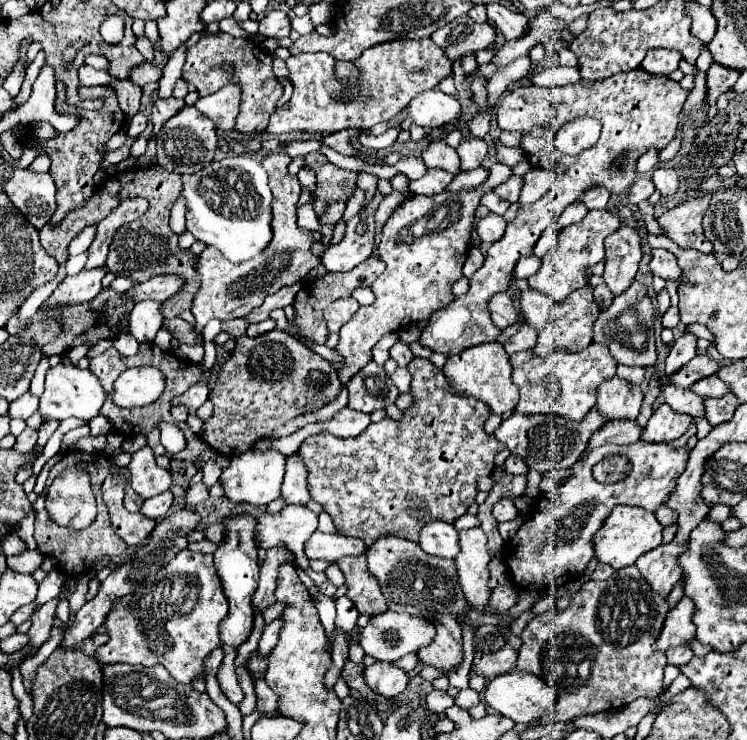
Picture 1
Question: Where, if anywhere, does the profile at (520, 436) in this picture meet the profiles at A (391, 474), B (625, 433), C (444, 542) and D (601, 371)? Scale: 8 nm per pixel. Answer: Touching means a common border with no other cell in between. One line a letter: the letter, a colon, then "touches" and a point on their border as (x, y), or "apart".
A: touches (500, 441)
B: touches (591, 438)
C: apart
D: touches (568, 417)

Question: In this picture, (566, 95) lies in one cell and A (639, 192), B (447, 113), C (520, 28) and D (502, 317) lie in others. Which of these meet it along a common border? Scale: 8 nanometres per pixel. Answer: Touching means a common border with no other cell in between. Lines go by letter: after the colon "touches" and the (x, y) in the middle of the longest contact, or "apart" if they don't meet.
A: touches (630, 185)
B: apart
C: apart
D: touches (489, 310)

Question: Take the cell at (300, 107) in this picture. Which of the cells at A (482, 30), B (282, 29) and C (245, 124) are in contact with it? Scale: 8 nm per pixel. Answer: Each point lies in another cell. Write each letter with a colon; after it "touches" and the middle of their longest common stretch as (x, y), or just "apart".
A: touches (441, 48)
B: apart
C: touches (268, 120)

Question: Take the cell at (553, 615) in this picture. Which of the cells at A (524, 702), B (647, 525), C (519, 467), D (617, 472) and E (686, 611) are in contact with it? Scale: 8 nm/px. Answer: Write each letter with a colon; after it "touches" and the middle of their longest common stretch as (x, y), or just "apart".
A: touches (542, 682)
B: touches (625, 566)
C: apart
D: apart
E: touches (659, 634)

